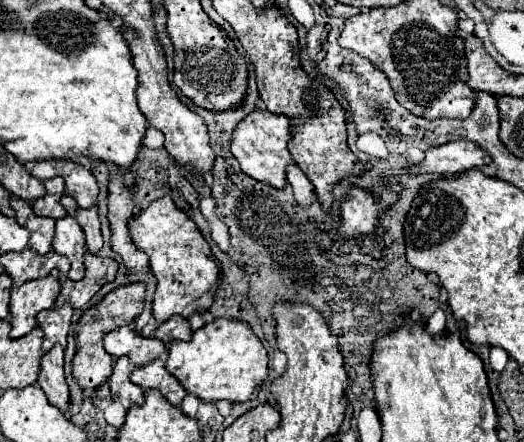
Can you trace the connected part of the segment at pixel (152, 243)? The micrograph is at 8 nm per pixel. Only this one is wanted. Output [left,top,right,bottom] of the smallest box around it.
[130,197,220,323]

